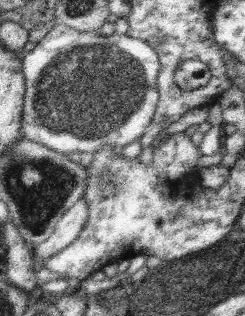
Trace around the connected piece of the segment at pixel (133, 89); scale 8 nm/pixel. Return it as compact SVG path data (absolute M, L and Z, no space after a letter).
M59 22L55 25L28 53L23 54L22 71L26 82L26 93L24 94L24 107L21 121L22 136L33 142L42 144L48 149L67 155L73 152L94 152L98 148L118 148L135 142L145 134L148 126L153 122L158 105L158 76L160 73L160 60L157 51L147 44L143 39L133 38L127 34L113 33L111 35L101 34L100 29L80 31Z

